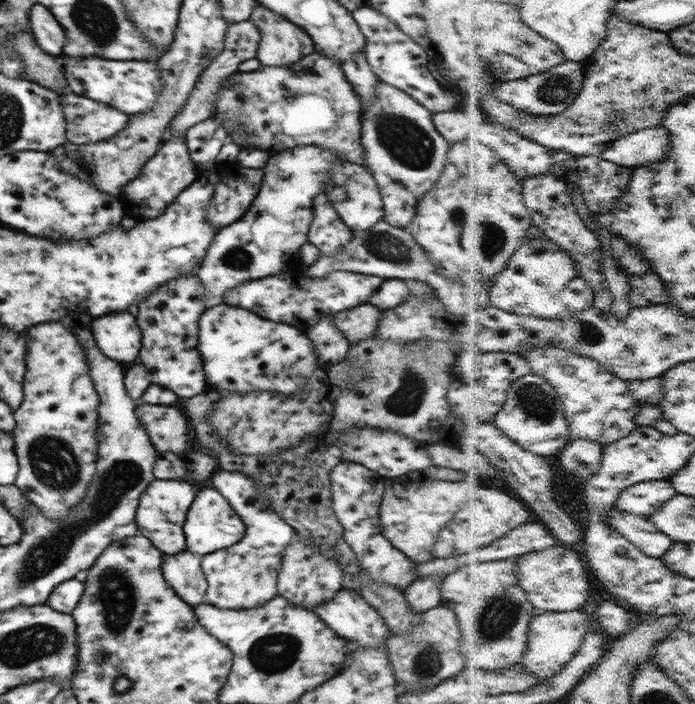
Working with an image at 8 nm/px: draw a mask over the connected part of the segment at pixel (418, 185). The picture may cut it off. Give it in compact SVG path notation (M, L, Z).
M380 81L374 91L375 99L367 106L367 109L363 112L361 118L361 143L363 146L366 168L370 170L377 182L380 189L381 199L383 200L383 209L385 210L385 216L383 218L388 224L394 226L394 228L404 229L408 227L410 221L416 216L418 201L434 188L434 184L438 182L439 178L445 170L447 164L447 154L449 151L450 143L435 129L433 123L433 113L427 108L424 108L414 97L406 94L402 89L390 86L390 84Z

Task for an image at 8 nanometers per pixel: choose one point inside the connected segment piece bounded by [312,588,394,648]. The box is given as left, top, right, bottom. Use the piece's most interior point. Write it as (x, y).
(348, 614)

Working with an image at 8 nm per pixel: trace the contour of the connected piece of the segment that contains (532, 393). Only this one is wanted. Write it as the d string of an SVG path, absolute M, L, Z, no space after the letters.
M531 373L517 379L510 388L508 402L495 418L495 423L524 448L544 456L561 454L574 439L566 414L565 400L546 377Z

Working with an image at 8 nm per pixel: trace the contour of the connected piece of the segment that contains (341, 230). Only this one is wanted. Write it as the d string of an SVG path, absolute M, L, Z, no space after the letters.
M322 193L314 200L310 211L313 219L308 232L309 244L318 246L324 254L336 254L336 251L344 250L344 246L353 240L354 232L342 222L329 203L326 193Z

